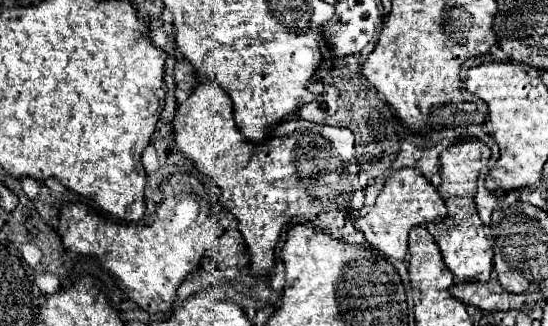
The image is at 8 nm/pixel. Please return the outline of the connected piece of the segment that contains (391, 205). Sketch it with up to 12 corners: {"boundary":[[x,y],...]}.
{"boundary":[[417,169],[385,185],[357,229],[405,259],[411,227],[441,223],[447,207]]}

